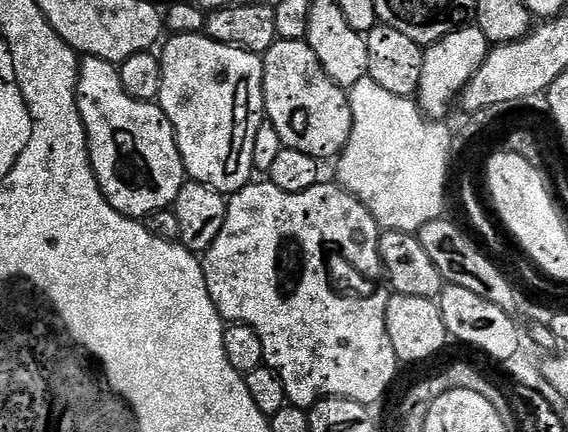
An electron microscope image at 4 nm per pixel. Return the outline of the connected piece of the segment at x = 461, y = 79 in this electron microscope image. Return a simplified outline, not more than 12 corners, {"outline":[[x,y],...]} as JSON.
{"outline":[[459,28],[425,48],[415,99],[445,118],[483,66],[488,38]]}

